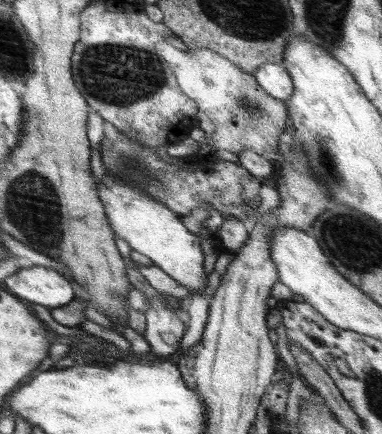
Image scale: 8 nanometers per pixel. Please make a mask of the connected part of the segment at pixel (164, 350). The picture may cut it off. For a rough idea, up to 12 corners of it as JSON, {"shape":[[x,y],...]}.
{"shape":[[140,272],[126,278],[148,300],[143,337],[150,354],[170,358],[186,331],[172,312]]}

